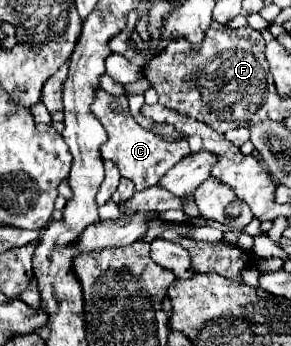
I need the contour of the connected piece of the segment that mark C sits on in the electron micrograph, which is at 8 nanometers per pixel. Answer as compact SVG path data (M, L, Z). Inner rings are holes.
M97 87L95 89L95 101L91 103L91 113L103 123L103 127L105 127L105 131L109 135L109 139L101 145L101 157L105 161L117 163L121 175L131 179L135 183L137 191L143 191L147 187L157 185L161 175L165 175L165 171L169 171L175 163L179 163L183 157L187 157L191 153L189 145L187 145L187 139L165 141L163 137L155 135L153 131L143 129L131 117L125 95L121 95L121 99L119 99L119 97L109 95L101 87Z

